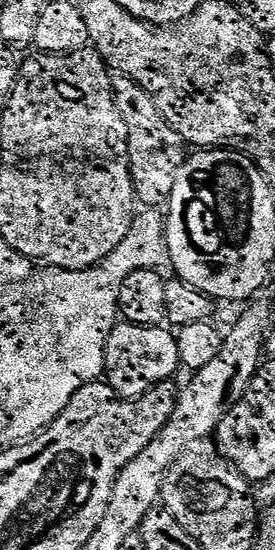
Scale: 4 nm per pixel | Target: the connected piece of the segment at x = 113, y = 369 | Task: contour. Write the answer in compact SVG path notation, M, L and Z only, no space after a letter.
M126 323L116 324L115 329L107 340L105 351L105 380L108 385L117 391L120 397L134 399L144 397L154 385L160 385L162 381L171 381L174 373L181 369L179 359L179 343L174 332L170 333L167 327L156 327L154 325L128 325Z

